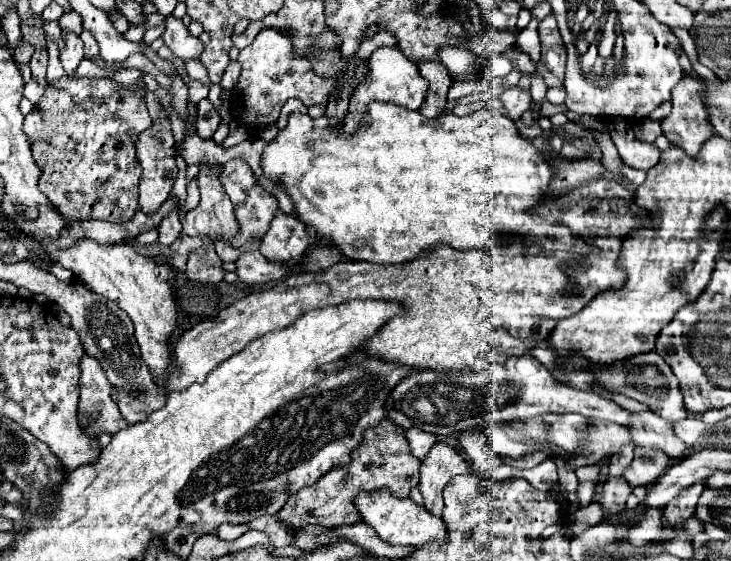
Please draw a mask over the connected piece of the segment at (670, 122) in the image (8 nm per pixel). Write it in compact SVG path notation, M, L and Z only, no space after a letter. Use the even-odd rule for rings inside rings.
M685 75L671 93L671 113L661 119L663 135L689 155L697 155L701 145L714 135L705 105L699 97L699 83Z

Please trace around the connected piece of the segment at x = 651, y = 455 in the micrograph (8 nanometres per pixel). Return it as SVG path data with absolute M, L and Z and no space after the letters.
M635 447L635 459L633 463L623 471L623 479L631 485L649 485L659 477L671 463L671 457L667 457L663 451L647 451L641 447Z

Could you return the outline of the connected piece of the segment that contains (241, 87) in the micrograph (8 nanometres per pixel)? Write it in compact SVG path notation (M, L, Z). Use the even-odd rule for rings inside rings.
M273 27L263 29L255 37L253 45L245 47L239 53L241 75L239 75L239 81L237 81L231 97L239 111L241 121L245 125L249 125L249 121L253 121L253 125L263 129L265 125L275 123L283 103L289 97L299 97L299 99L303 99L305 105L327 105L329 103L337 81L329 79L329 77L311 75L313 67L311 67L309 57L305 57L305 55L307 55L307 51L295 51L287 31L273 29Z

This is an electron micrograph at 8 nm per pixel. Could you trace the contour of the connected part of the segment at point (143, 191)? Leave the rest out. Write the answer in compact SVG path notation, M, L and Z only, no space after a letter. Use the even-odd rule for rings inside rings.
M161 113L161 121L151 125L137 137L137 159L143 167L141 183L139 183L139 209L143 213L155 213L161 203L165 203L171 195L173 183L177 179L177 165L175 165L175 139L171 133L171 121L167 113Z

